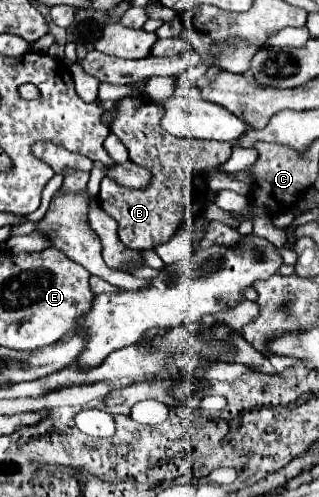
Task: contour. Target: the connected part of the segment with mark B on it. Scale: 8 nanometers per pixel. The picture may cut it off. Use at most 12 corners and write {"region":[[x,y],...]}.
{"region":[[123,99],[111,131],[151,171],[145,189],[100,183],[129,249],[169,241],[195,173],[227,141],[177,139],[161,105]]}

